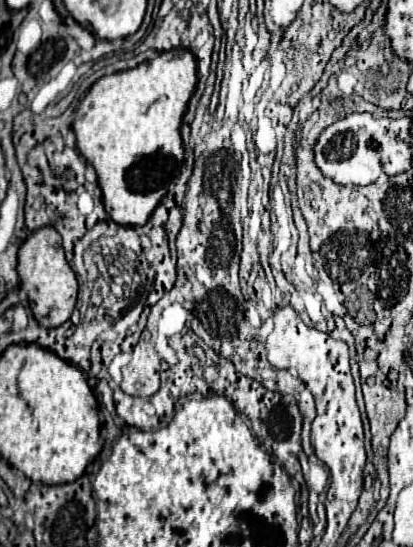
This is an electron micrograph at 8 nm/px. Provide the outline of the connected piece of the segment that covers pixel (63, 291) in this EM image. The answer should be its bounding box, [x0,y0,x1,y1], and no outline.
[19,227,77,327]

